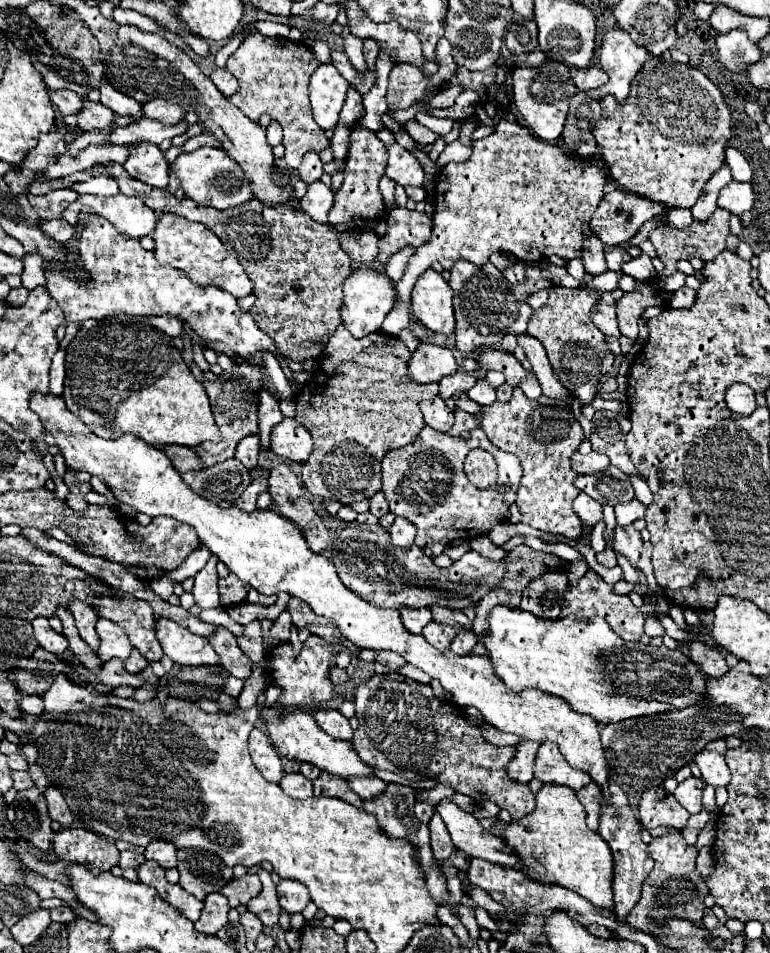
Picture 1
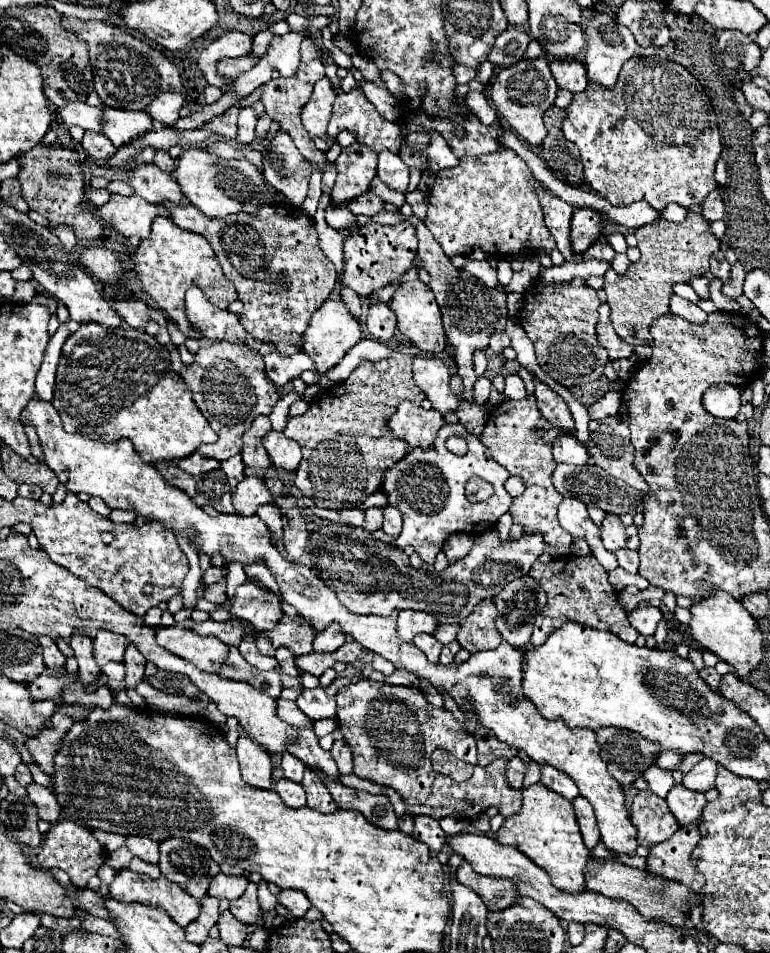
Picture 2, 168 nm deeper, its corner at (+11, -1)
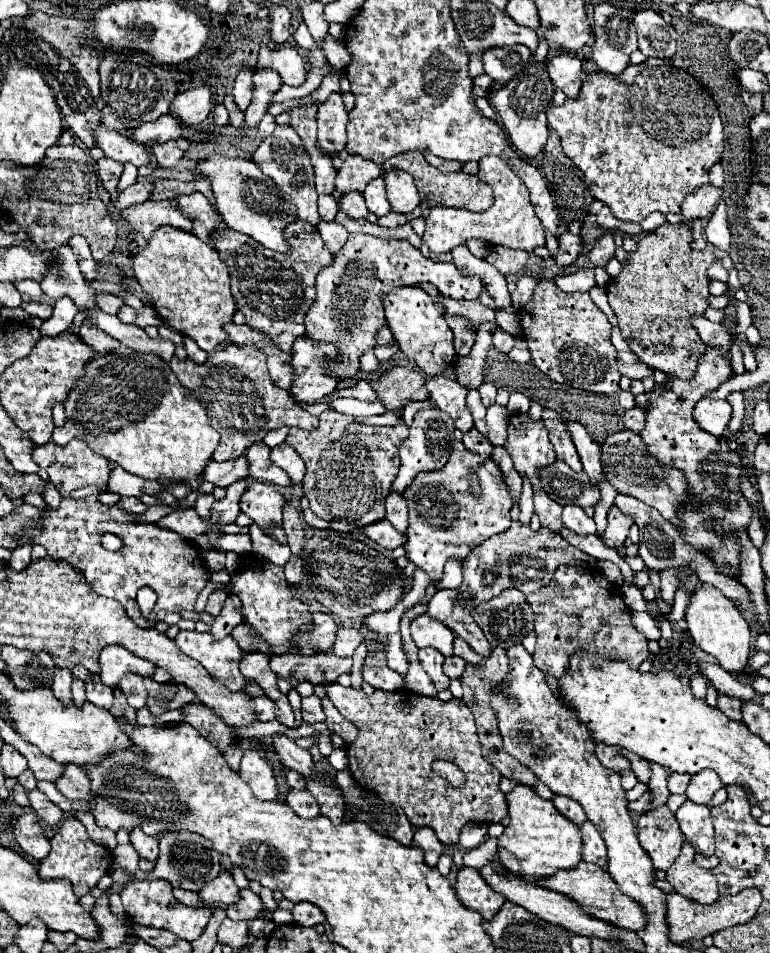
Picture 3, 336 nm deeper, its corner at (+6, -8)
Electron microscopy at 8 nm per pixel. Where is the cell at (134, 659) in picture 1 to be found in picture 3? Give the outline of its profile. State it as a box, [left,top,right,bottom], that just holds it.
[109,692,135,722]

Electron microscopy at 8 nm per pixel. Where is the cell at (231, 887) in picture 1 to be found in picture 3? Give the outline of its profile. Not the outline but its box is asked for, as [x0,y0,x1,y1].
[199,872,239,904]

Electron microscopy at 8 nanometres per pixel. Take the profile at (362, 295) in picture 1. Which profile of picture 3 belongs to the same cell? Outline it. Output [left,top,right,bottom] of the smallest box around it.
[289,336,339,404]

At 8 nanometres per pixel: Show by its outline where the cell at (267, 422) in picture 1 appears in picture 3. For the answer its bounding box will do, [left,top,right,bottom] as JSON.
[247,442,291,486]

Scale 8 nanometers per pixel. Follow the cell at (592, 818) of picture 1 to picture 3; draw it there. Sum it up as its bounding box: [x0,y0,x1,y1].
[581,822,607,870]

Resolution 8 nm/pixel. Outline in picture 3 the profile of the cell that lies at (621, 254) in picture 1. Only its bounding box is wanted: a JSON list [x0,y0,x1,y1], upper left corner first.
[587,232,615,266]

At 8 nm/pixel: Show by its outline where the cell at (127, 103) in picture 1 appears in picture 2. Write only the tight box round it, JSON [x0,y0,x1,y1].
[102,107,152,145]

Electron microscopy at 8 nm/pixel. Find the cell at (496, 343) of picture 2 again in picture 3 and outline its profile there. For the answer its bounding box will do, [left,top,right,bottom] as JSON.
[493,328,515,354]

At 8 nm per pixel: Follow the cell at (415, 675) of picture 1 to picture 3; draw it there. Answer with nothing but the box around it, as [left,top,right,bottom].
[363,668,403,692]

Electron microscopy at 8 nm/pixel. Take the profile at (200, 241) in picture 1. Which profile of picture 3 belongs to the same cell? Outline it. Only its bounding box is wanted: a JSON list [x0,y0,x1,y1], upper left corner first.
[133,228,237,352]

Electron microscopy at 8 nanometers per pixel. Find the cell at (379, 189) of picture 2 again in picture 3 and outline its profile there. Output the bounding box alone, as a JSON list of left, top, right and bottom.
[363,176,389,216]

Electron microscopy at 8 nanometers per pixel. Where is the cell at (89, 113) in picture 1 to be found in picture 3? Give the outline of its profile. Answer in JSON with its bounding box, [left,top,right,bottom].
[97,156,123,192]

